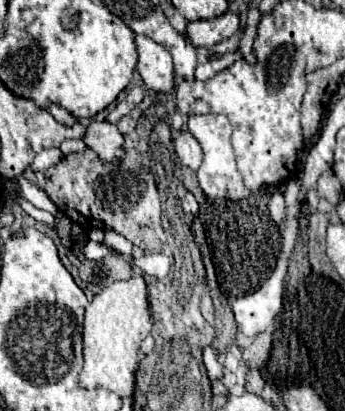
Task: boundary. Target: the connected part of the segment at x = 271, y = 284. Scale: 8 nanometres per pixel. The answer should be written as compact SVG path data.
M281 258L271 278L259 290L251 294L241 294L237 298L229 298L235 322L243 336L247 338L259 336L273 324L275 316L281 312L285 270L287 270L287 258Z

